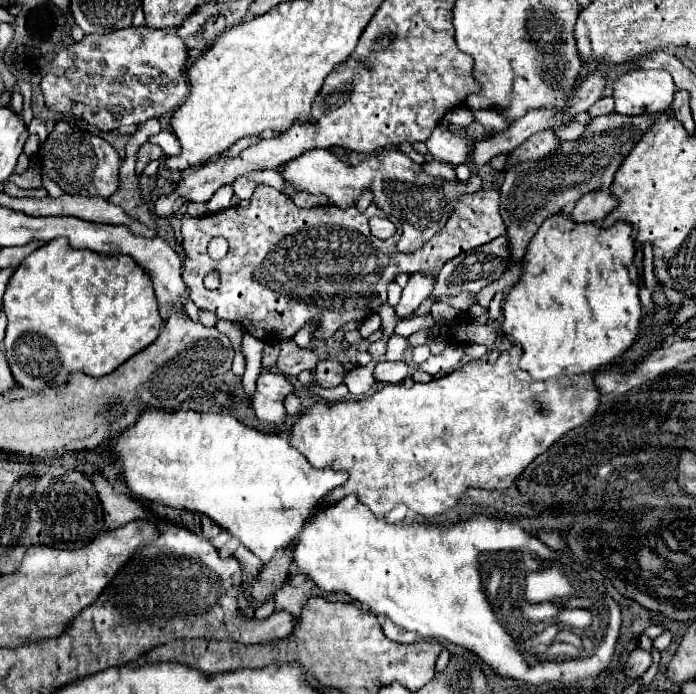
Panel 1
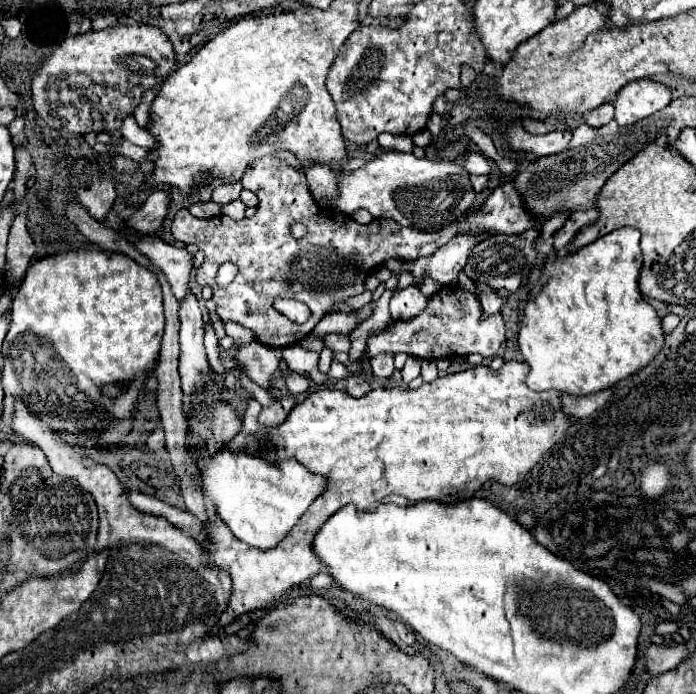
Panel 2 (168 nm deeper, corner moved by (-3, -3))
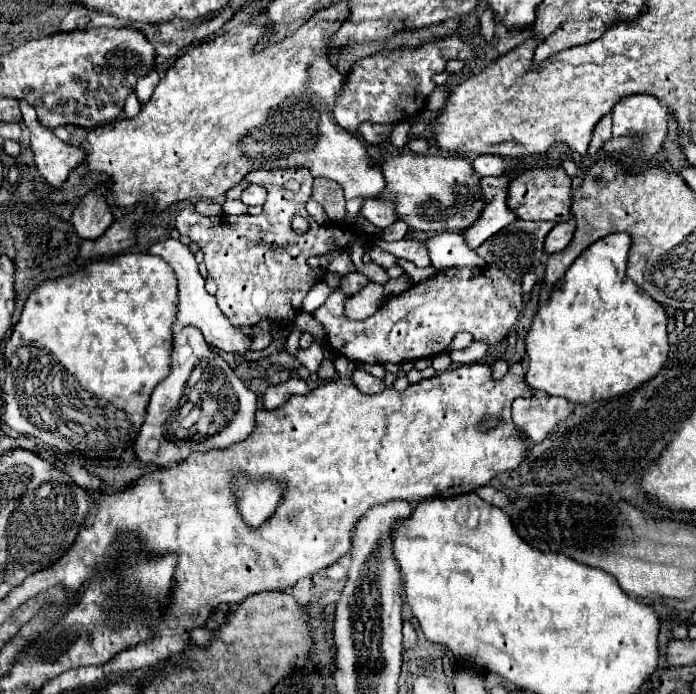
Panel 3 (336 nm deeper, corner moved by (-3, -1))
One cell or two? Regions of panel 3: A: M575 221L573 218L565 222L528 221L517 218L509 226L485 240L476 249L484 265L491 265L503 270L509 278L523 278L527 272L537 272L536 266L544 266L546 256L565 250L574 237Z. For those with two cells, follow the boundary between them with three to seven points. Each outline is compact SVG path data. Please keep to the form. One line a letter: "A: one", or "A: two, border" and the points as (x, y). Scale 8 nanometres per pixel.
A: two, border (555, 223), (547, 232), (543, 241), (543, 250), (546, 255)

